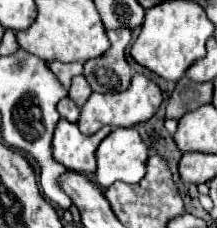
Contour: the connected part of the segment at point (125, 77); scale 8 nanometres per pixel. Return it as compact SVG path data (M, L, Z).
M118 28L108 30L108 38L112 42L110 50L100 58L88 60L84 64L84 76L94 92L112 94L112 92L124 92L130 88L132 80L132 68L126 62L126 46L130 44L130 30Z

